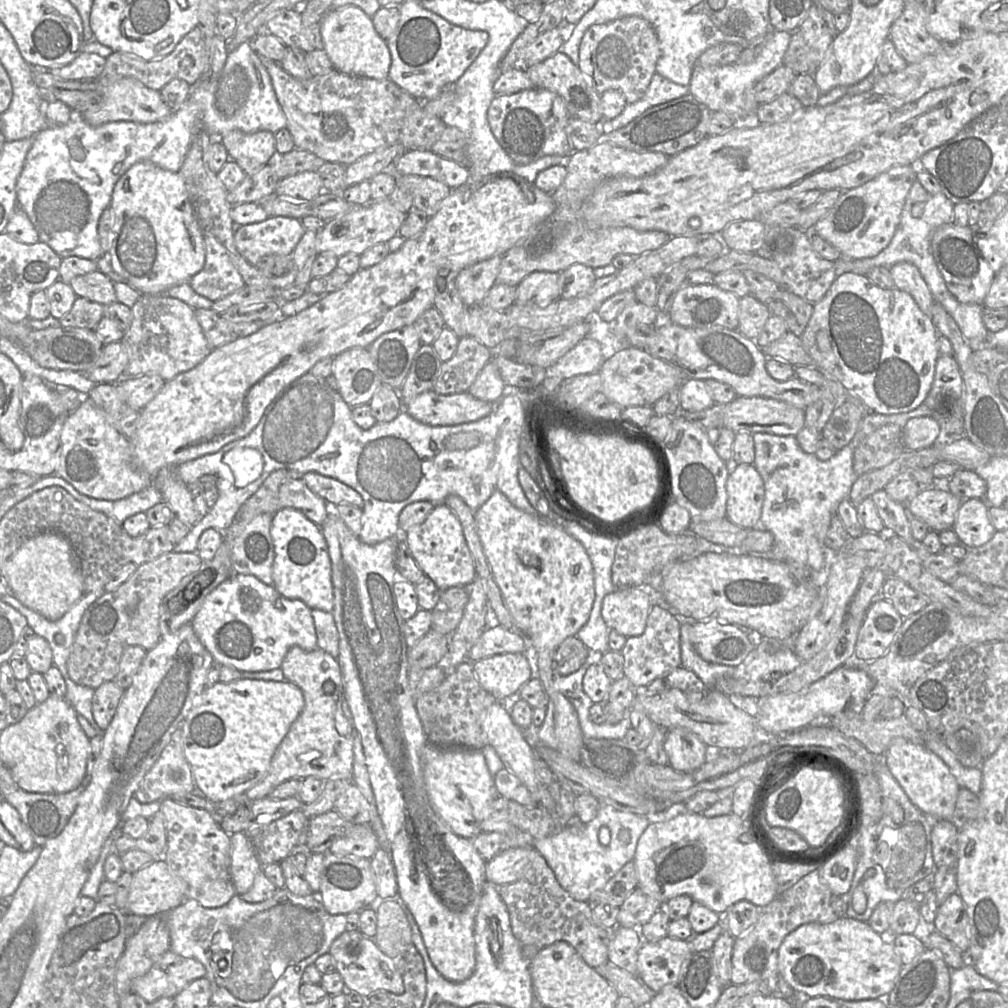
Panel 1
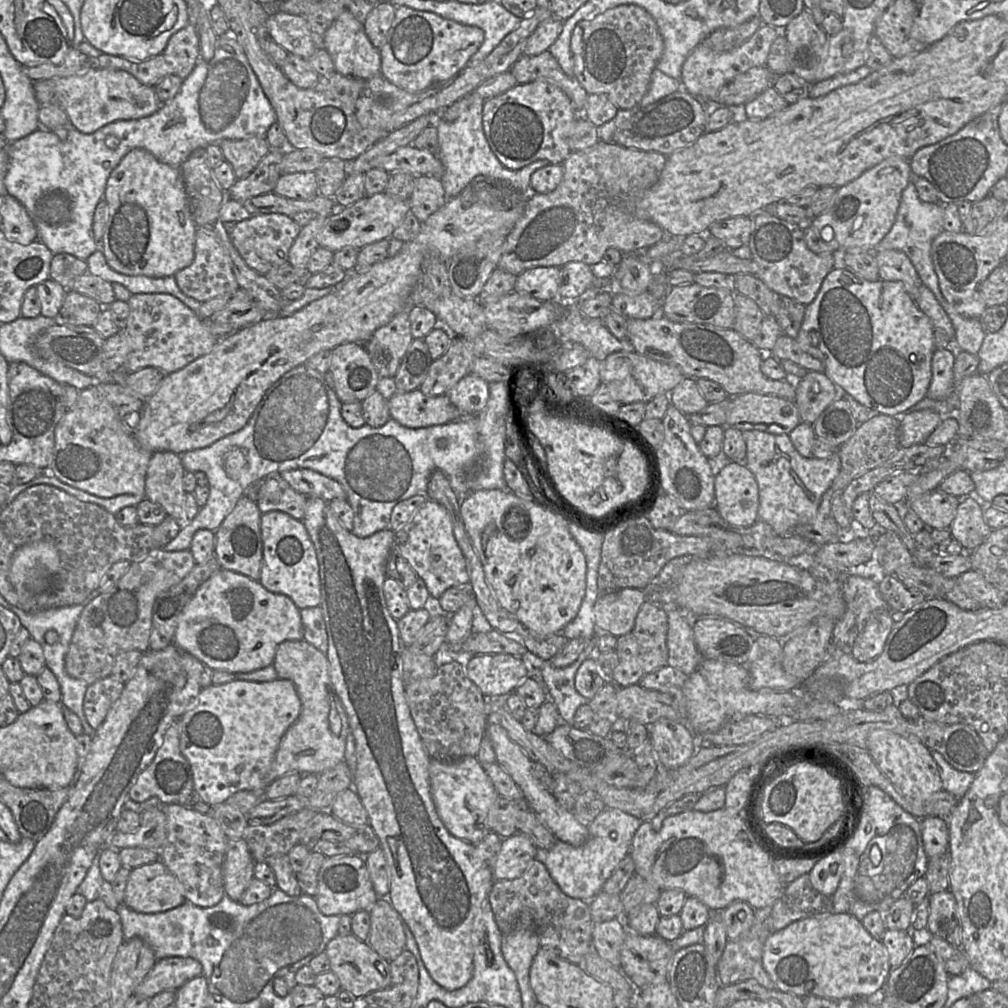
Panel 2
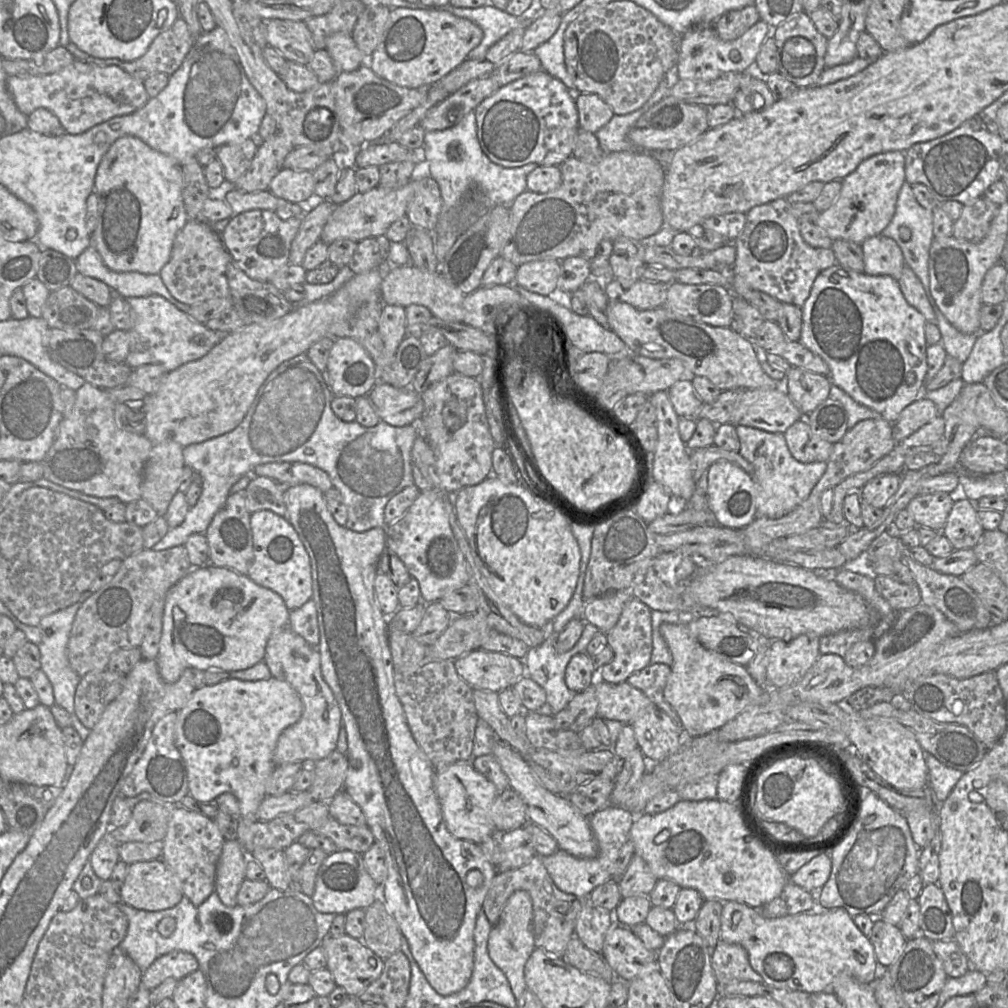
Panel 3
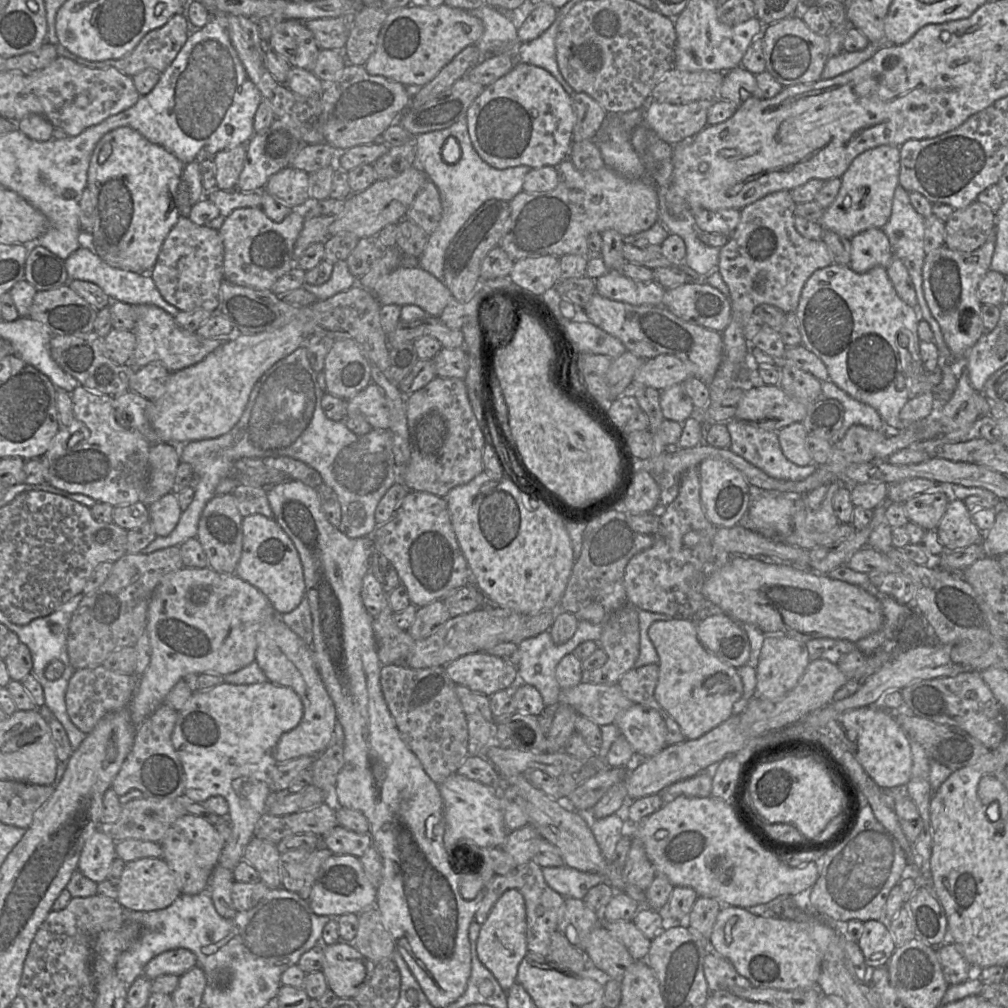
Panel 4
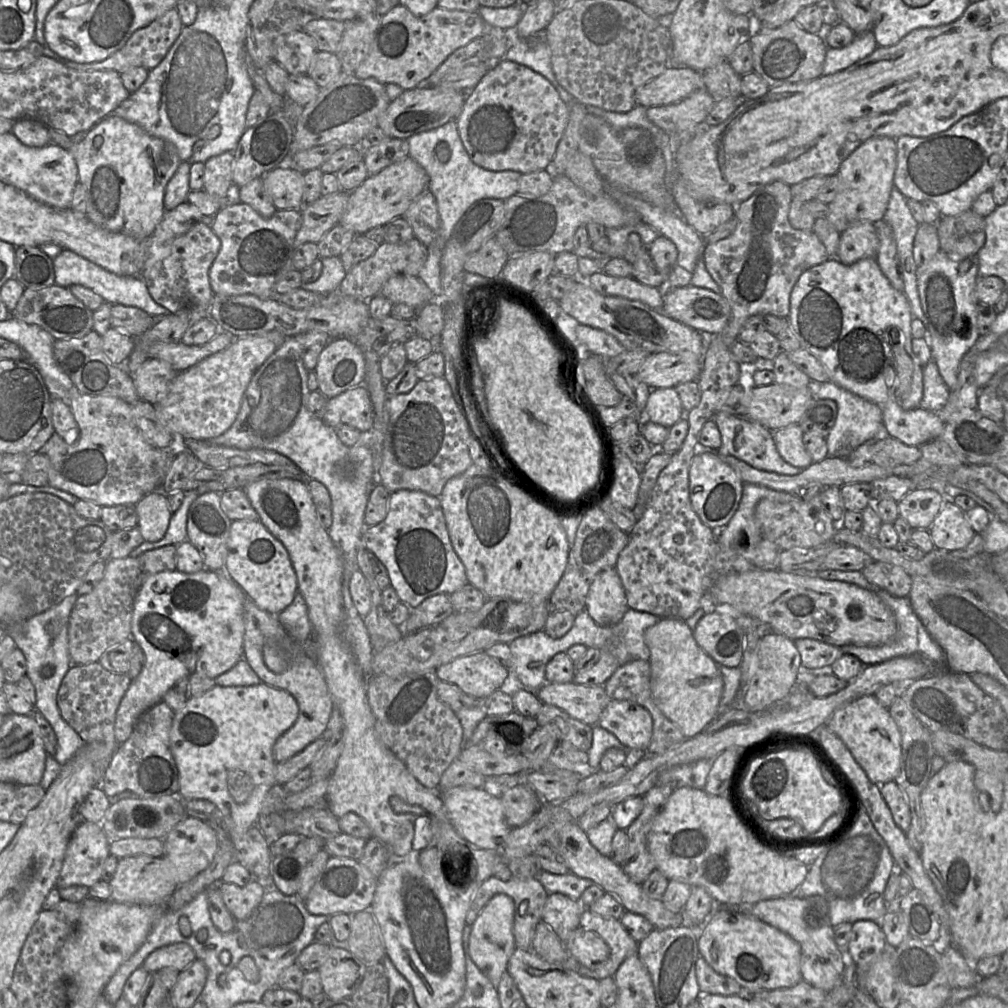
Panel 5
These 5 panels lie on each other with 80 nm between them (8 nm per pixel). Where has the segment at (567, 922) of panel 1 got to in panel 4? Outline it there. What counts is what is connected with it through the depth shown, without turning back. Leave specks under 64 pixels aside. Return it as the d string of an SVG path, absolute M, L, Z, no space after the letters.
M531 860L529 863L517 867L507 875L495 875L489 883L485 896L475 913L474 921L483 924L491 909L504 892L510 889L518 890L524 897L527 921L527 948L529 952L547 957L550 949L551 934L557 931L558 924L564 915L565 897L554 891L546 883L542 868Z

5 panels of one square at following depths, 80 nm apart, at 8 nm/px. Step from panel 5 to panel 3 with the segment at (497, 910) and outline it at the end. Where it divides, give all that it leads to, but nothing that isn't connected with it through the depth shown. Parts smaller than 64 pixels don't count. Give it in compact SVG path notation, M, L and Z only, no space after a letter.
M516 891L509 897L499 921L490 931L487 949L491 960L505 974L515 998L520 998L523 992L527 990L524 977L525 964L536 949L532 902L526 891Z

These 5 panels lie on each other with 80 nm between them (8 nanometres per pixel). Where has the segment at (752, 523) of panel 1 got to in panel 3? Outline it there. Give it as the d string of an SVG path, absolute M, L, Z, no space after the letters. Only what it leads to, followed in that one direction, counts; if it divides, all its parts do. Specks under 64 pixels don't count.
M728 461L713 463L706 472L706 502L717 524L742 529L757 517L756 487L751 475Z

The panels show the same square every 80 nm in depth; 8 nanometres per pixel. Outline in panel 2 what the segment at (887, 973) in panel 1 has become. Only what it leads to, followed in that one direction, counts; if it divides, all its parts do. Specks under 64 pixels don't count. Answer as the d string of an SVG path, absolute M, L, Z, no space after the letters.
M835 912L795 921L772 934L764 944L762 964L778 990L801 998L818 996L832 1000L876 997L882 993L892 970L888 950L882 941L874 938L853 914Z

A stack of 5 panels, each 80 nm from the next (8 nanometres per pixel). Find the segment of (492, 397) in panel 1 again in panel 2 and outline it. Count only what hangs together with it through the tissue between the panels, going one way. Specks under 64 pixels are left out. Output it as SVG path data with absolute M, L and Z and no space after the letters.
M468 374L445 393L451 403L460 411L461 417L475 416L487 405L489 382Z

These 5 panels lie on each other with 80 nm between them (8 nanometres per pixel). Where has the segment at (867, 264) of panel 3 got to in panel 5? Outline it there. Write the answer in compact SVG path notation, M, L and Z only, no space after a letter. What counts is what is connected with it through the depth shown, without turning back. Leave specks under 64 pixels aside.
M862 222L841 232L836 258L845 265L851 265L862 258L875 258L879 239L873 223Z

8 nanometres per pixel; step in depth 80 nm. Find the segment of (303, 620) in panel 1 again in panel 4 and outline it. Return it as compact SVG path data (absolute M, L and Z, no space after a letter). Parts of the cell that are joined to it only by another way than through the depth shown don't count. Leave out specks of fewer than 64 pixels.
M210 567L182 568L167 574L155 589L148 606L146 632L151 645L147 670L138 677L137 689L128 705L132 722L140 726L161 704L173 687L189 674L234 673L255 661L258 631L279 616L268 598L235 574L217 572Z

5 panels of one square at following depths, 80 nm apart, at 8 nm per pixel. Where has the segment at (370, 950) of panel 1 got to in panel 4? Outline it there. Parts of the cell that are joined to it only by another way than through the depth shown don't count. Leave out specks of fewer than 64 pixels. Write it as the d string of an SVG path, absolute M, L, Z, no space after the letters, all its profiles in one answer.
M342 940L323 946L321 971L328 989L338 998L354 998L371 979L377 963L363 956L351 943Z

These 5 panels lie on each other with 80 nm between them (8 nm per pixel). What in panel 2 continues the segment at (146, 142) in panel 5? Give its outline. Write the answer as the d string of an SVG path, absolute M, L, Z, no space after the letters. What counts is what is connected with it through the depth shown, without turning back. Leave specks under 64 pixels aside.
M135 148L111 172L103 199L107 202L109 215L98 250L103 252L108 265L114 271L128 276L162 278L174 276L193 262L198 226L190 211L180 167L165 164L149 151Z

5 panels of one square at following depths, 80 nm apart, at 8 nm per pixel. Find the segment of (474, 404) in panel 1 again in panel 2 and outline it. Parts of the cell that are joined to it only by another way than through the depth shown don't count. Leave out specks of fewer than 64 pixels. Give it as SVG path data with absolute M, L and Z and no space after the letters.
M420 390L396 392L388 399L390 418L409 428L442 425L461 418L446 395L427 396Z

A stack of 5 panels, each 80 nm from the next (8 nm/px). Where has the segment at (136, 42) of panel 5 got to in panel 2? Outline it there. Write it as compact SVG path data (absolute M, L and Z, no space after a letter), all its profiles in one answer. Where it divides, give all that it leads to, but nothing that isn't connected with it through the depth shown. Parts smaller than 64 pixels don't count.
M192 24L173 34L163 52L144 61L130 60L121 56L101 54L93 59L93 66L101 69L123 70L133 75L140 83L154 87L166 76L178 76L182 80L186 79L200 57L200 44L196 28Z

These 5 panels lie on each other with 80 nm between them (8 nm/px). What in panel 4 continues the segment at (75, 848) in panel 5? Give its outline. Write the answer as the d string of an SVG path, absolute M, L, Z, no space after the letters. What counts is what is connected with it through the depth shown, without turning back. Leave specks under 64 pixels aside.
M106 826L98 829L85 843L77 870L96 883L107 879L111 864L117 857L116 842L106 831Z

